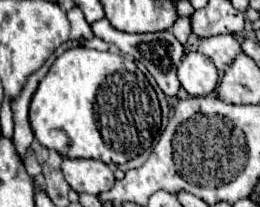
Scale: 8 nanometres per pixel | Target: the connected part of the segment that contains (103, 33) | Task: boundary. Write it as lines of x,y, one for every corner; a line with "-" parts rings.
106,18
94,22
94,24
92,24
92,32
94,32
96,36
100,36
102,40
110,42
110,44
116,44
124,54
128,54
128,56
132,56
134,60
142,62
142,64
148,68
148,72
156,78
158,86
162,88
162,92
164,92
166,96
176,96
176,94
178,94
180,82
178,82
178,78
176,78
176,68
178,68
180,58
182,58
182,54
184,54
184,46
172,36
172,32
164,30
164,32
152,32
152,34
128,34
128,32
120,32
120,30
112,28

